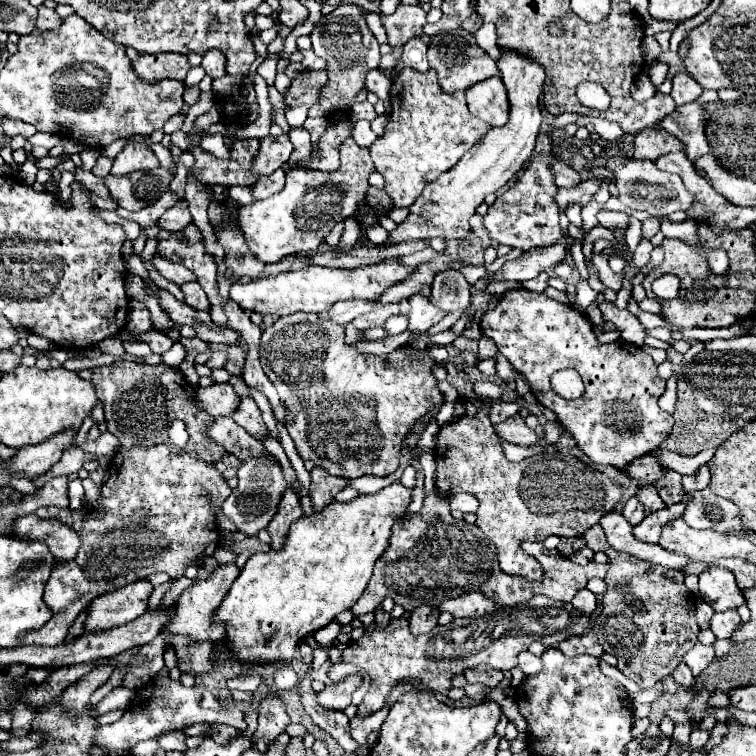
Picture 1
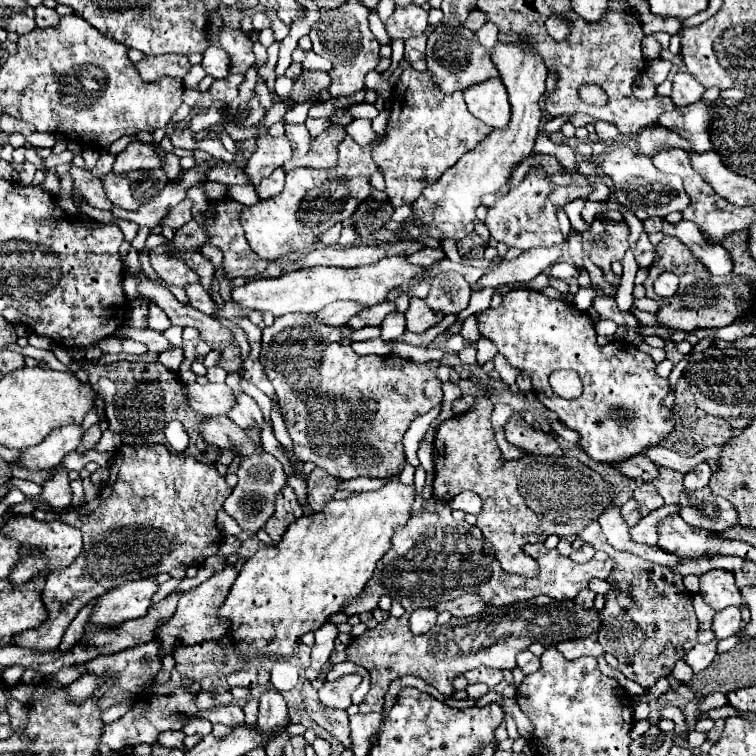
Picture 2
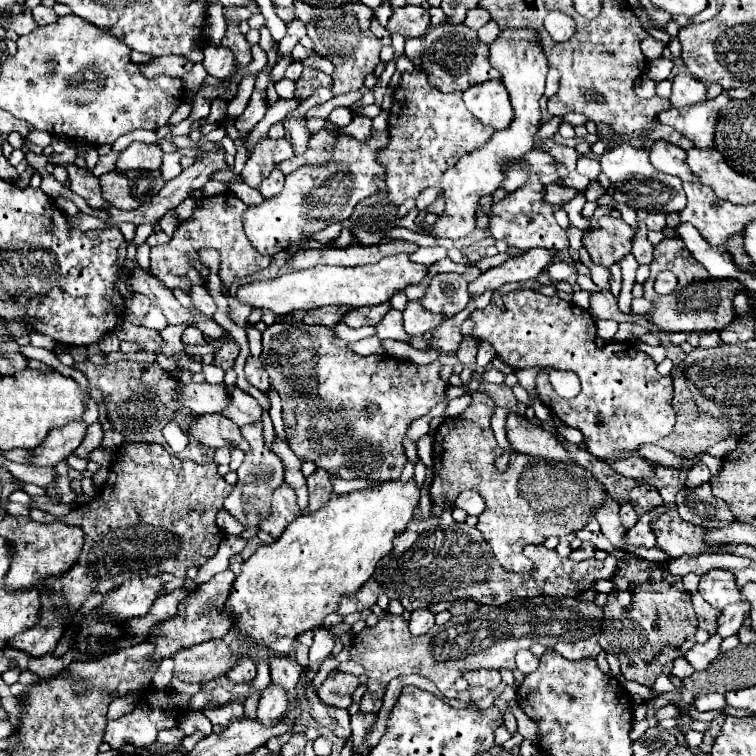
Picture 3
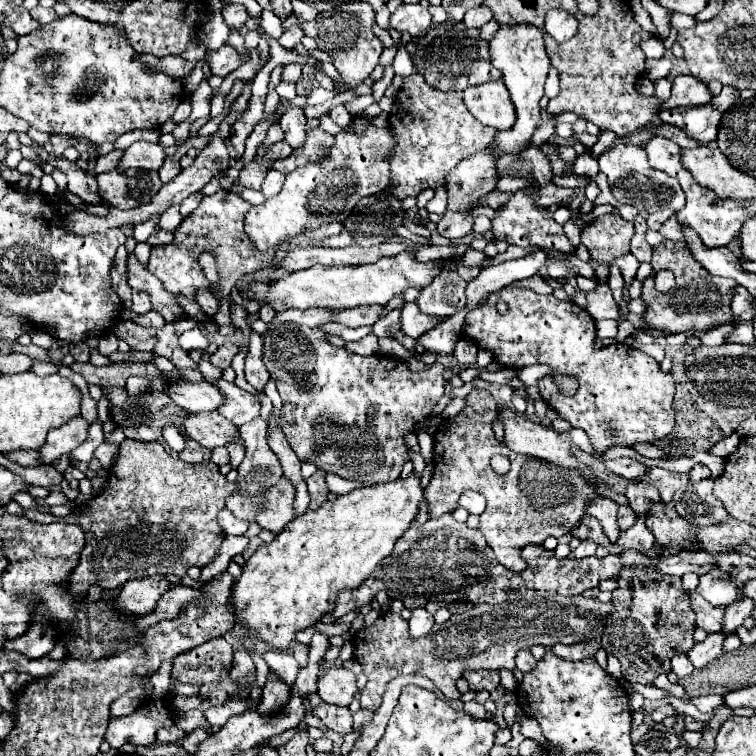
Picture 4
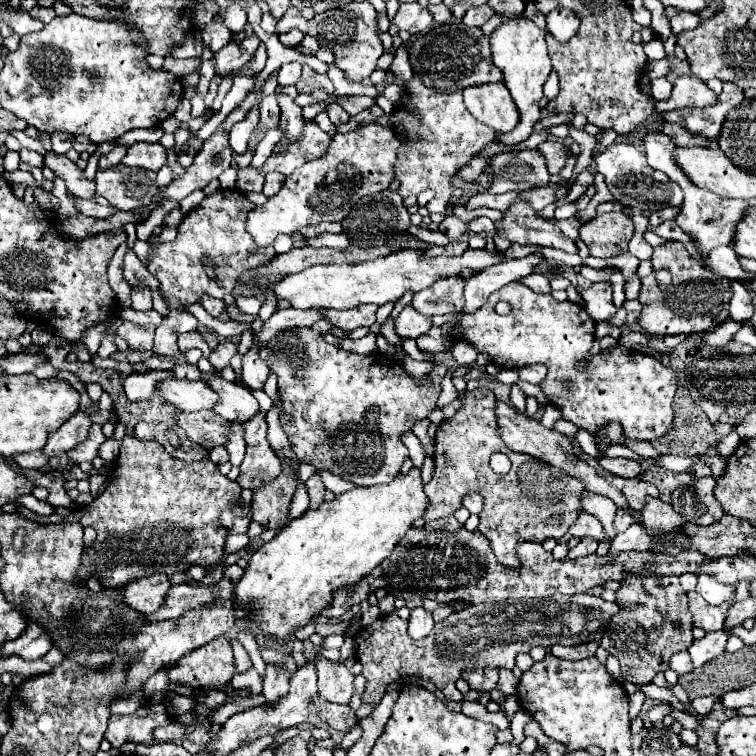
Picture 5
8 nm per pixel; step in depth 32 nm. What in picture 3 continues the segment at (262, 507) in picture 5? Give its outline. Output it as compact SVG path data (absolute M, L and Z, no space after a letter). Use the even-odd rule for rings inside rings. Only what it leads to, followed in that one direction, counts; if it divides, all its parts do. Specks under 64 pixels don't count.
M284 482L284 484L274 492L270 516L262 520L260 530L268 532L274 540L278 540L278 536L286 530L286 526L288 526L296 516L300 516L300 514L302 514L302 512L300 512L300 508L298 508L298 504L296 504L294 488Z

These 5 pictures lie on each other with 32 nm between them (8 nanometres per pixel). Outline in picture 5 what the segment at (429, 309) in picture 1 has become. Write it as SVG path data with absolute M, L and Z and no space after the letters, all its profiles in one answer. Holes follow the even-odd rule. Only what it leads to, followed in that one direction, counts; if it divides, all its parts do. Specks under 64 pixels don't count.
M410 304L404 306L404 310L396 318L396 332L402 338L418 338L426 334L430 328L432 328L432 318L416 312L416 308L410 308Z

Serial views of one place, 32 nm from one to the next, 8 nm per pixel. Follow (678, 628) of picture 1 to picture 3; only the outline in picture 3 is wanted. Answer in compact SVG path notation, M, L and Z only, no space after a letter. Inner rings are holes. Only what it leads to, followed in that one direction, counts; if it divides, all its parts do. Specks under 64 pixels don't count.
M590 520L580 532L576 532L576 536L618 558L618 568L610 578L614 582L614 590L608 594L602 630L598 634L600 646L604 648L604 652L614 654L620 660L620 670L626 680L634 680L642 686L652 686L660 674L668 676L672 672L674 660L684 656L696 644L694 634L698 624L690 594L682 586L682 576L670 574L660 564L614 550L612 544L604 540L604 534L600 532L600 524L596 520Z

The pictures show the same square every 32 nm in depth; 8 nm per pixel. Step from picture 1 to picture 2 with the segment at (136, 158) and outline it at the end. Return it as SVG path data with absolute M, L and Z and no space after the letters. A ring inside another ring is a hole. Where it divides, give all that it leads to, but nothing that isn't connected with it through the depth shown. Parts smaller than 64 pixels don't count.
M132 140L116 156L112 172L114 174L128 174L130 170L152 170L152 168L160 168L160 166L162 166L162 162L160 162L158 152L154 150L152 144Z

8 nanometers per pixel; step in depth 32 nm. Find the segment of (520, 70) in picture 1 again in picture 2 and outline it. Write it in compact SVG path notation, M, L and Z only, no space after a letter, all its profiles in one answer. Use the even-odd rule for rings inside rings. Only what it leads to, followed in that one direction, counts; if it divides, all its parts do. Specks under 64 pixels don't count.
M498 42L494 46L494 54L492 54L492 62L500 72L500 78L508 90L508 98L510 98L510 106L512 106L512 116L508 126L504 126L502 130L494 130L490 132L474 150L466 152L456 166L448 168L438 182L430 184L428 188L424 188L420 198L412 204L414 216L412 220L408 220L402 228L400 234L396 234L398 240L402 240L402 236L410 236L410 238L444 238L444 240L462 240L468 234L472 234L474 226L472 226L472 218L476 216L476 208L480 206L480 198L484 194L490 192L498 192L508 178L512 176L514 168L532 154L534 150L534 140L540 132L540 120L542 120L542 110L538 106L540 96L546 92L546 66L540 60L540 56L536 56L536 52L522 48L518 44L502 44ZM424 214L432 216L432 222L426 226L420 226L418 222L422 220Z

